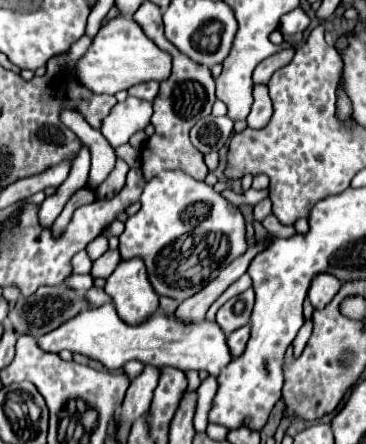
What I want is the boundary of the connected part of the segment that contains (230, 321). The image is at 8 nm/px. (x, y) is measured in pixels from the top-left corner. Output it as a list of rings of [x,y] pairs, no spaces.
[[[247,289],[245,293],[229,299],[217,311],[217,323],[225,331],[225,335],[229,335],[231,331],[249,323],[251,309],[253,309],[253,289]]]

